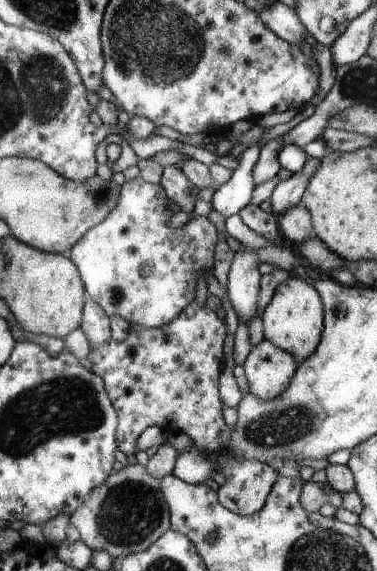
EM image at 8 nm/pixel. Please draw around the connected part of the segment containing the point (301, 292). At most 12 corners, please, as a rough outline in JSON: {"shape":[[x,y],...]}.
{"shape":[[278,284],[262,312],[264,339],[301,362],[323,340],[322,295]]}

